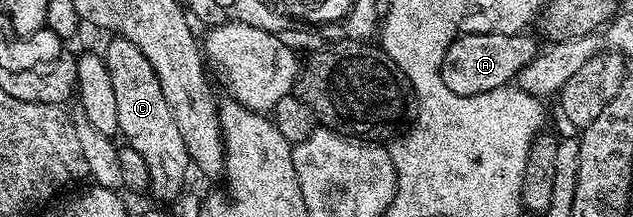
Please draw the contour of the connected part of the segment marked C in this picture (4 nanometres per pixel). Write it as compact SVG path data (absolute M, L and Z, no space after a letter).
M118 36L110 39L112 42L105 49L107 67L113 80L113 93L117 100L117 124L119 125L119 134L124 138L126 145L137 148L141 152L145 164L149 164L149 176L151 177L150 197L155 198L175 198L180 197L184 189L183 181L187 178L187 166L192 165L192 160L187 154L185 140L181 140L181 128L177 128L177 120L173 120L173 112L169 104L165 104L165 92L161 92L161 80L157 80L157 72L153 72L153 64L145 60L145 52L133 44L133 40L120 38Z

